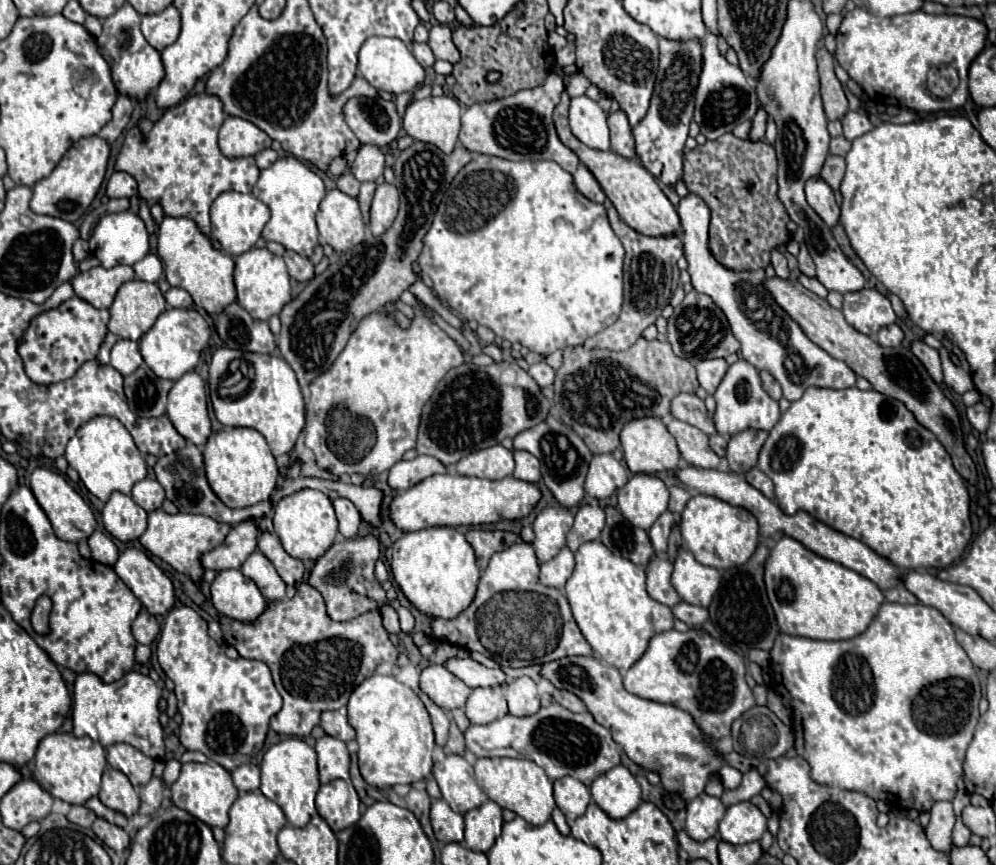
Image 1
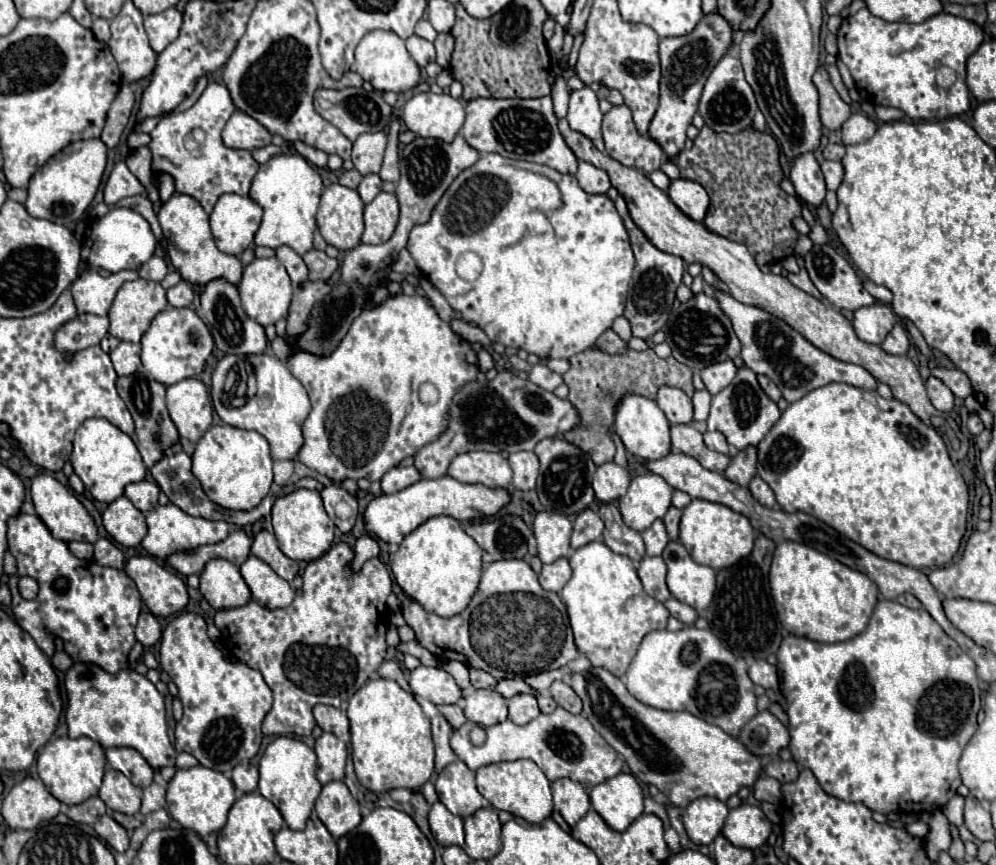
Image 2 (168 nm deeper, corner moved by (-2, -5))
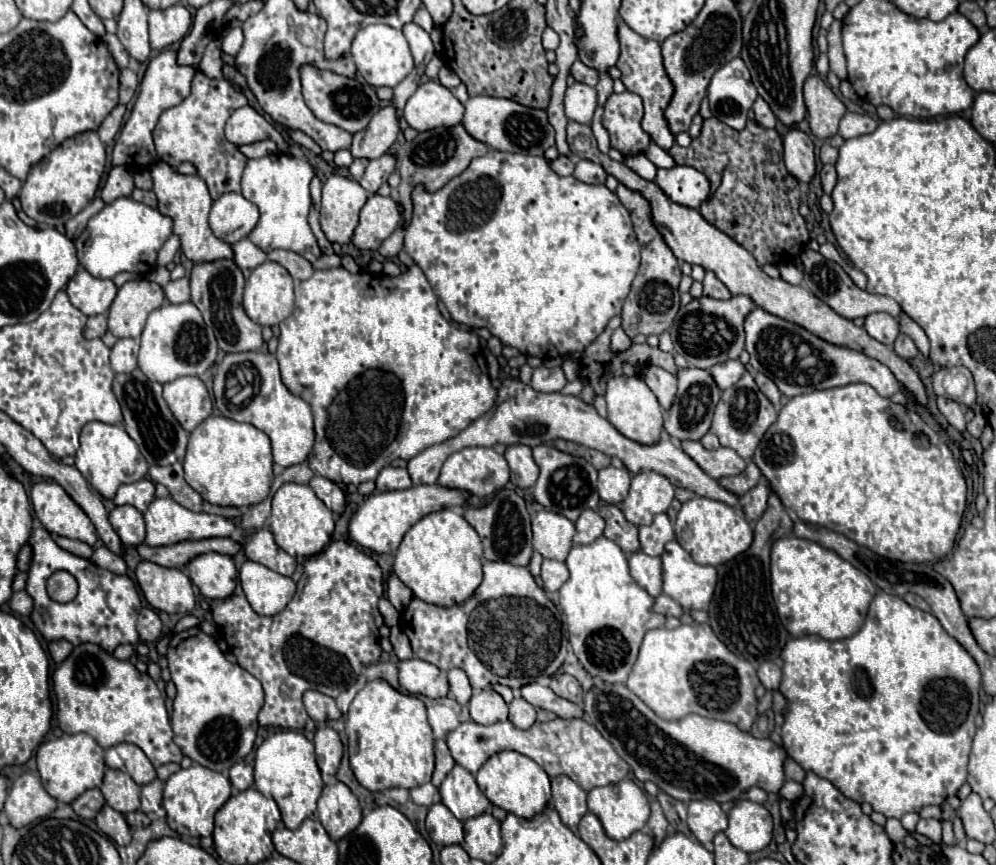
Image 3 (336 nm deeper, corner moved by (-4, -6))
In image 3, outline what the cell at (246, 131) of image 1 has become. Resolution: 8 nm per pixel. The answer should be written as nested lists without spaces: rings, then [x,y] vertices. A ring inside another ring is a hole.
[[[250,106],[238,108],[226,122],[226,140],[236,146],[262,142],[266,138],[274,140],[282,152],[288,150],[288,144],[284,142],[280,132],[262,114],[258,114]]]

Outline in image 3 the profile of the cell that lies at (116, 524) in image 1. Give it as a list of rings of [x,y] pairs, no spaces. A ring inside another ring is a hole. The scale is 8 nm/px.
[[[116,506],[108,518],[124,546],[138,546],[144,542],[144,516],[134,506]]]

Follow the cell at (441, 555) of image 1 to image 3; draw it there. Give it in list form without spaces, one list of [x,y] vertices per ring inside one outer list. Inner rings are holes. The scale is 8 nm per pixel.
[[[438,510],[416,522],[398,546],[394,574],[416,598],[436,606],[464,604],[482,582],[482,540],[474,528],[454,510]]]

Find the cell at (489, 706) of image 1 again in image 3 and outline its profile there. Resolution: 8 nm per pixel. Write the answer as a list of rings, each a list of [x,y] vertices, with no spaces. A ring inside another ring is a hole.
[[[480,690],[476,692],[470,702],[470,716],[478,724],[496,724],[508,718],[508,706],[504,698],[494,690]]]

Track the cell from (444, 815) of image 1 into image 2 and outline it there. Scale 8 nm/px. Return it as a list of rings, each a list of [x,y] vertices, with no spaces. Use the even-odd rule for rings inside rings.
[[[440,801],[430,807],[430,829],[434,839],[448,847],[448,845],[464,845],[464,829],[462,819],[452,815]]]

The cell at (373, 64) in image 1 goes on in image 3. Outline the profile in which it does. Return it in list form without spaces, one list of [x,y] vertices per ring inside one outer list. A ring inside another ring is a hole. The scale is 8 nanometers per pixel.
[[[374,24],[362,28],[352,40],[352,58],[358,68],[358,74],[374,88],[380,86],[396,88],[414,68],[414,60],[404,34],[386,24]]]

